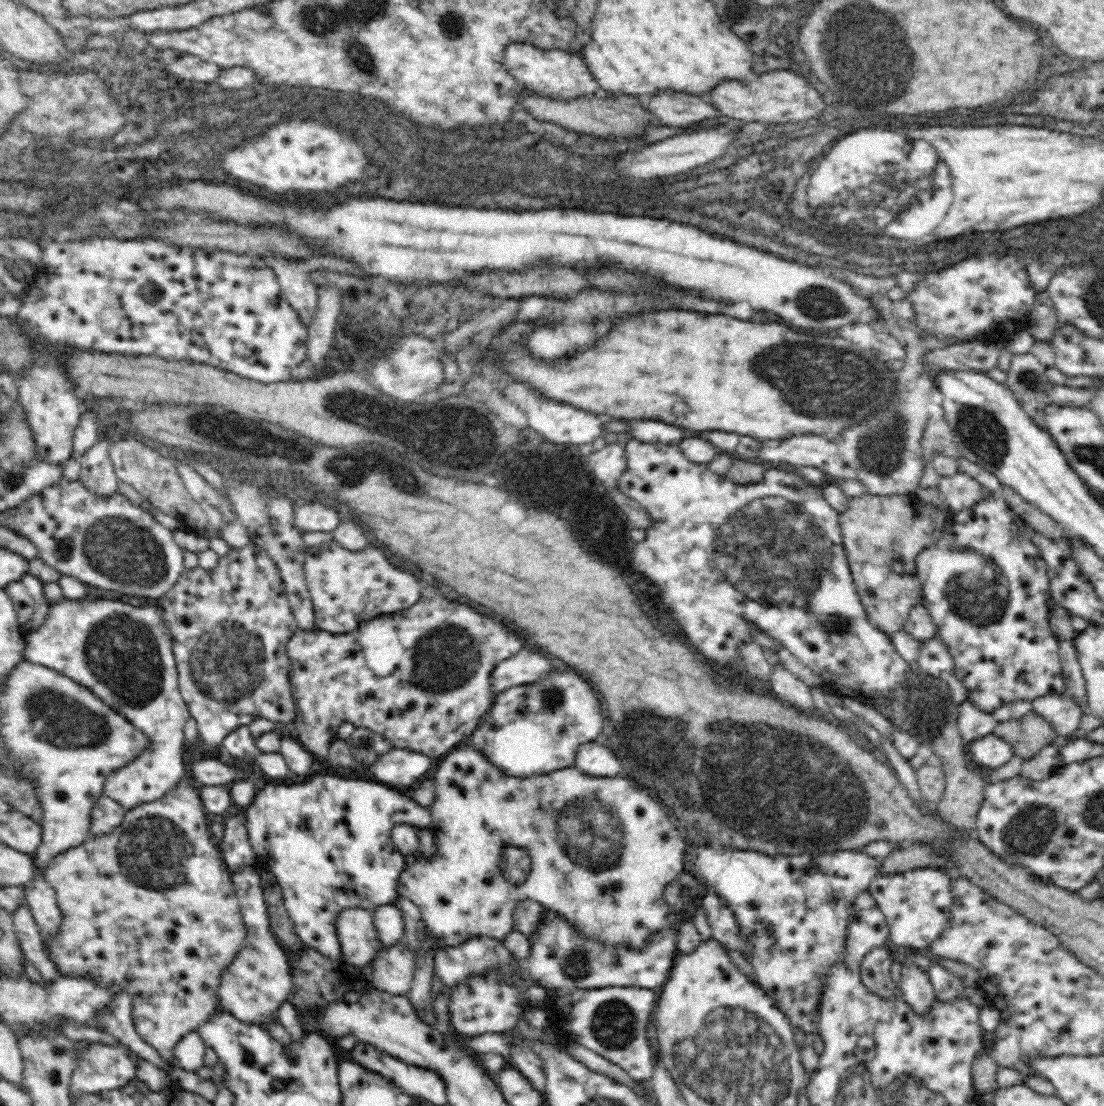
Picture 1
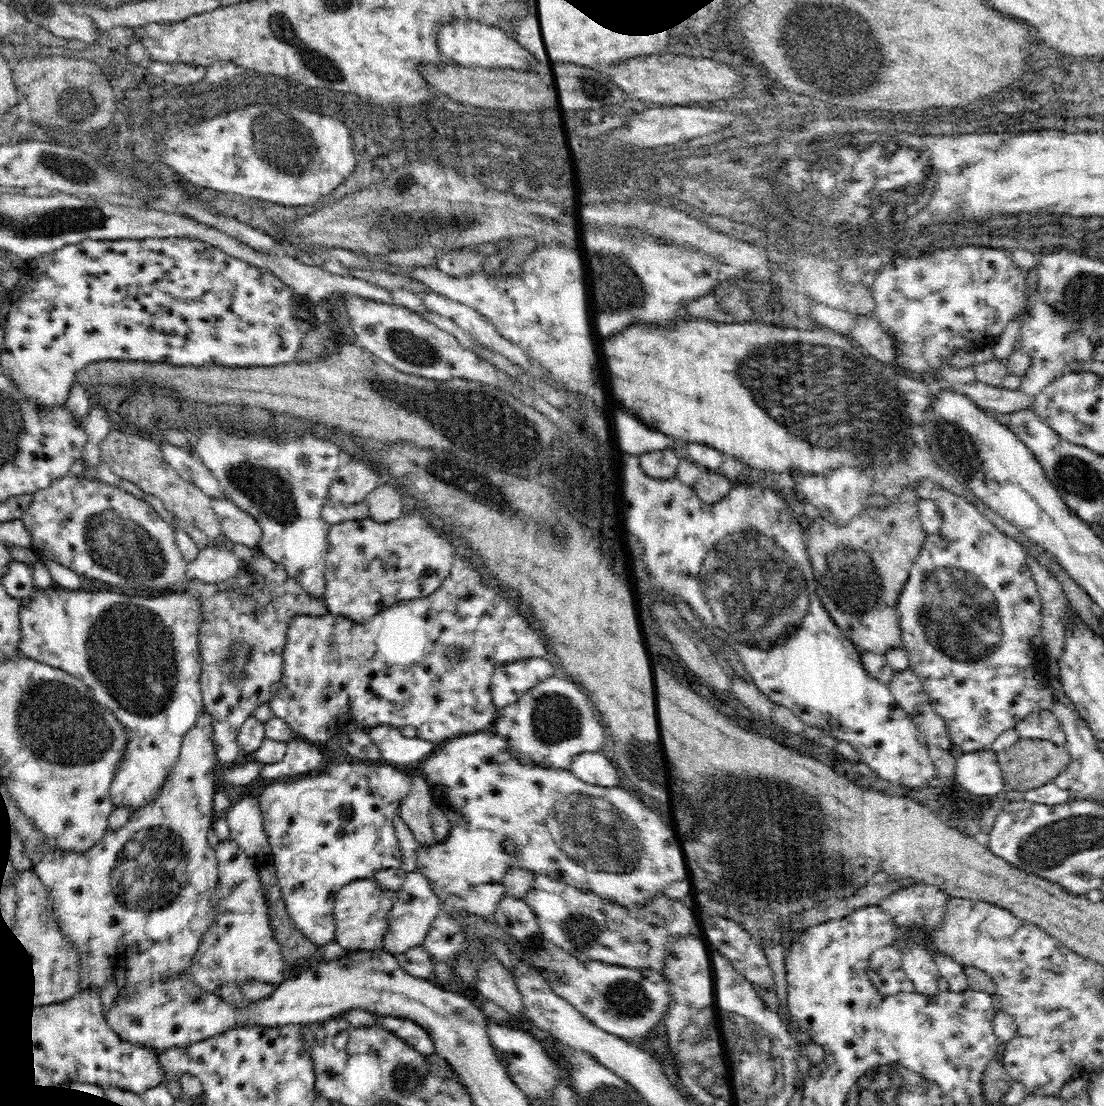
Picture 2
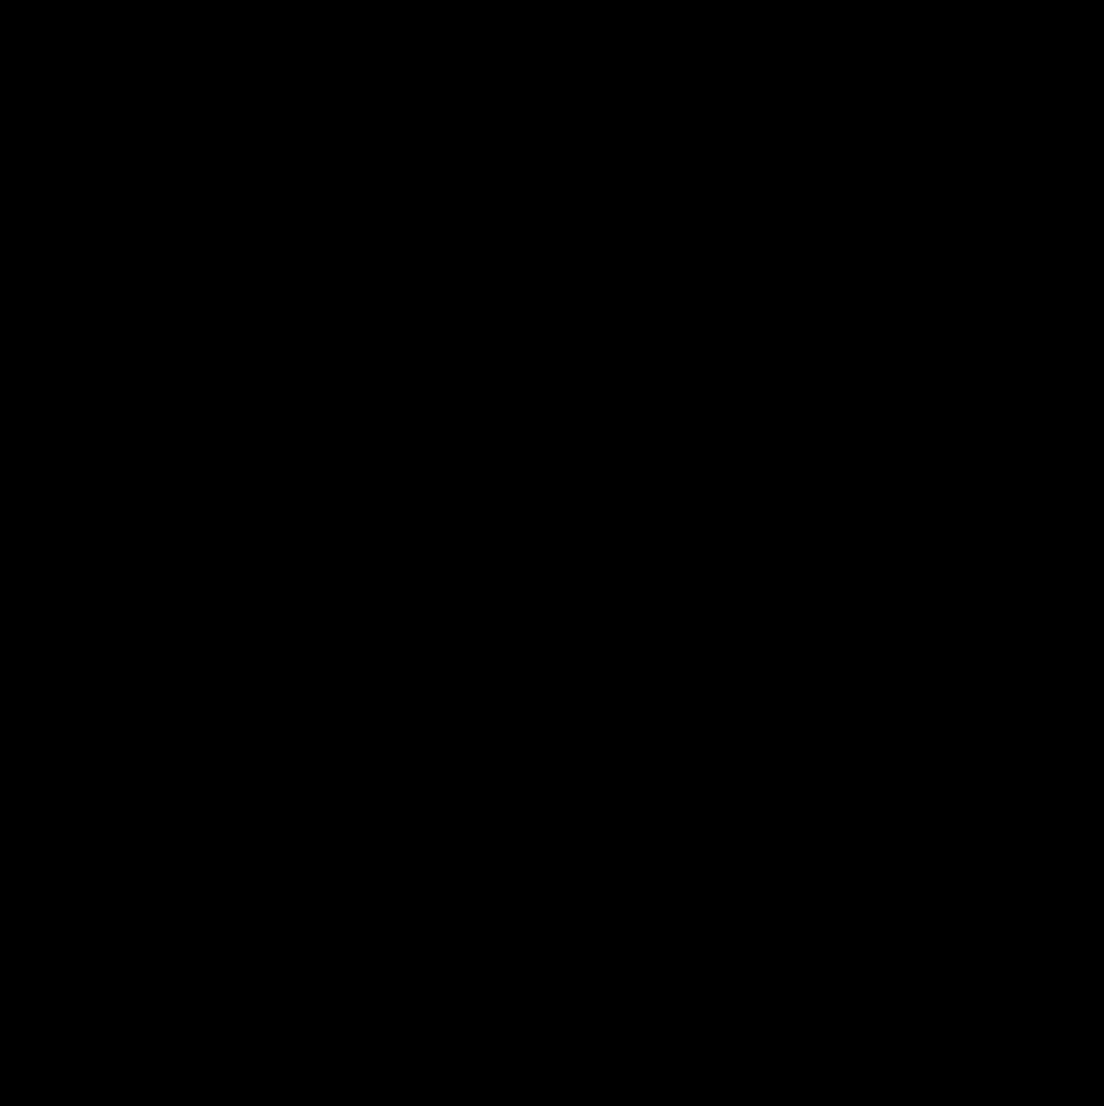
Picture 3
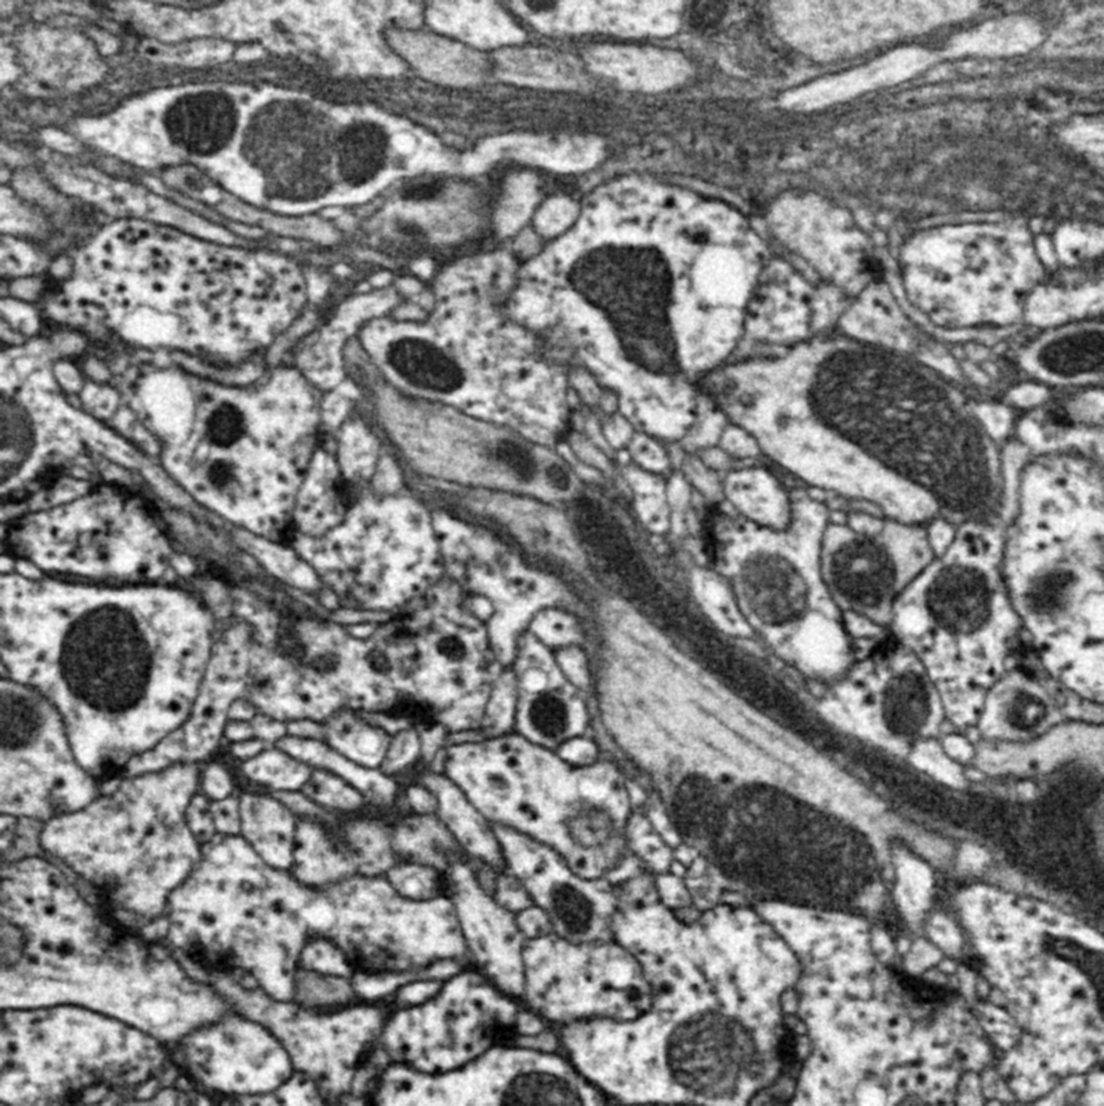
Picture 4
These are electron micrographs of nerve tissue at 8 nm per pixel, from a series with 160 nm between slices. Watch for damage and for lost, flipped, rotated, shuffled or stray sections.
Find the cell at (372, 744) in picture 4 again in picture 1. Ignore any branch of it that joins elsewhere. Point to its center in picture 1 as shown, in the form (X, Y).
(399, 766)

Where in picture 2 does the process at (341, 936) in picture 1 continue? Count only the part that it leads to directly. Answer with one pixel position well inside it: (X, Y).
(362, 912)

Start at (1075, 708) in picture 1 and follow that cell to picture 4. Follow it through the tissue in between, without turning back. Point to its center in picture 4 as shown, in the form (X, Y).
(1018, 708)

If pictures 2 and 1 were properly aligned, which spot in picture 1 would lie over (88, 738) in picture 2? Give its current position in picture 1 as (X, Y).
(79, 731)

